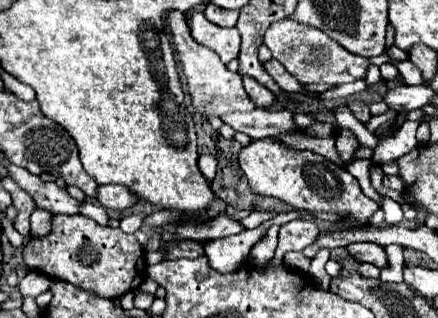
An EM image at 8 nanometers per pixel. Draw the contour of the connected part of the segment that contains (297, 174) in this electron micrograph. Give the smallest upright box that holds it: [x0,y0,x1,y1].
[239,139,379,227]

